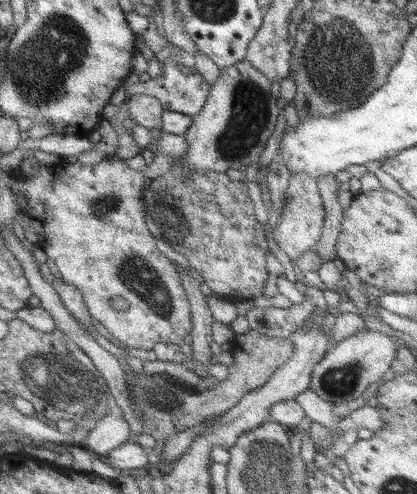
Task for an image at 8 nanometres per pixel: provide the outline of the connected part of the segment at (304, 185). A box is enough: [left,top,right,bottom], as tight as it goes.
[271,173,325,260]

